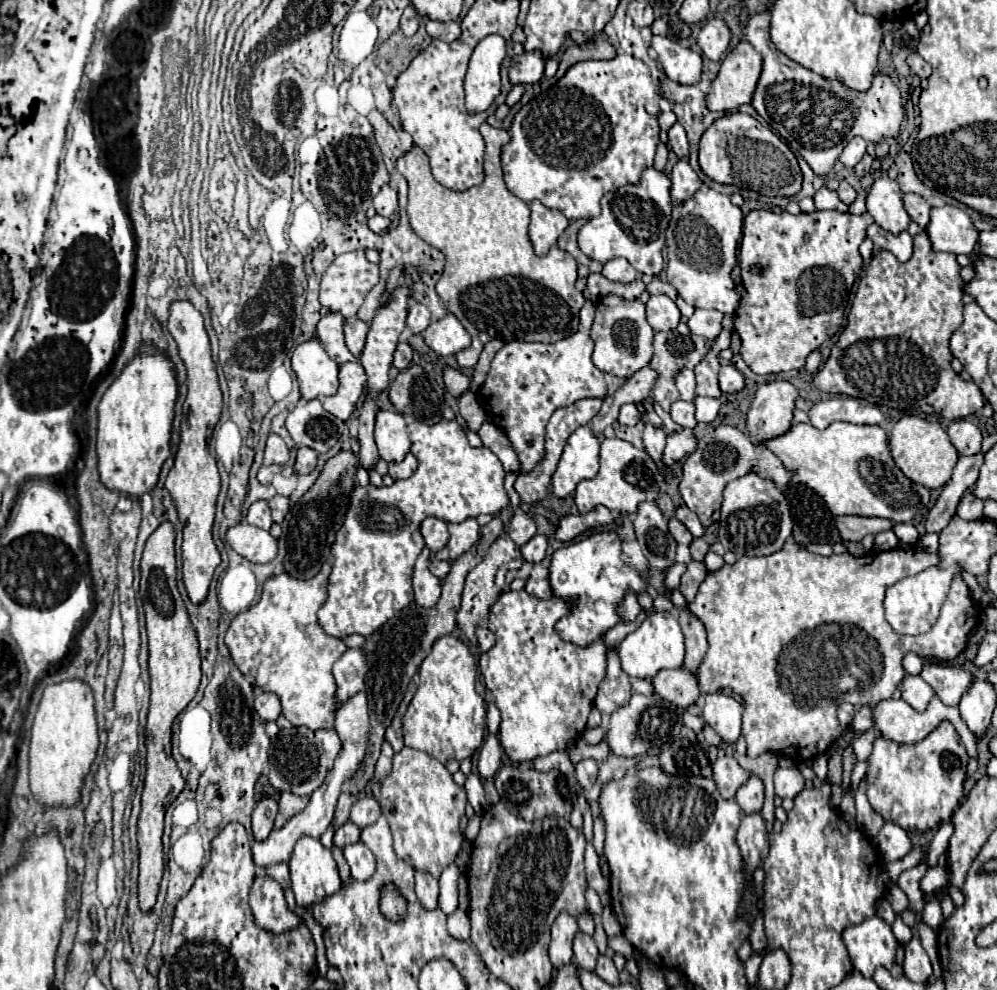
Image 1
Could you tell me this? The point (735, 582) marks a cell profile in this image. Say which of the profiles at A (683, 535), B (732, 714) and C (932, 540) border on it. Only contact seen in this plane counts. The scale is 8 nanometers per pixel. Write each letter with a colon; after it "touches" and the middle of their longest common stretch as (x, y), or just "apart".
A: apart
B: touches (742, 718)
C: touches (924, 550)

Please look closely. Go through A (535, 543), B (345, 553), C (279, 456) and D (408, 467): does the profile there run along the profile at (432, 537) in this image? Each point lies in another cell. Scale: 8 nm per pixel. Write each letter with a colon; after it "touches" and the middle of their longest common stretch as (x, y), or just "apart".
A: apart
B: touches (425, 518)
C: apart
D: apart

